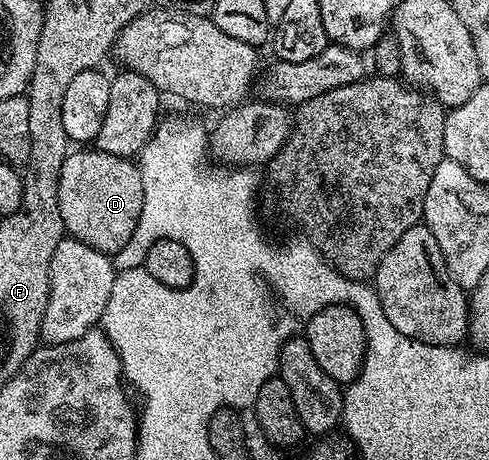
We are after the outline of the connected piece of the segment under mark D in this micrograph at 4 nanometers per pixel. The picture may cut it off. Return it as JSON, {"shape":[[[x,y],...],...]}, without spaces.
{"shape":[[[83,147],[80,153],[68,152],[61,167],[59,206],[63,228],[81,243],[108,255],[116,255],[139,229],[143,188],[141,171],[134,160],[109,155],[94,147]]]}

